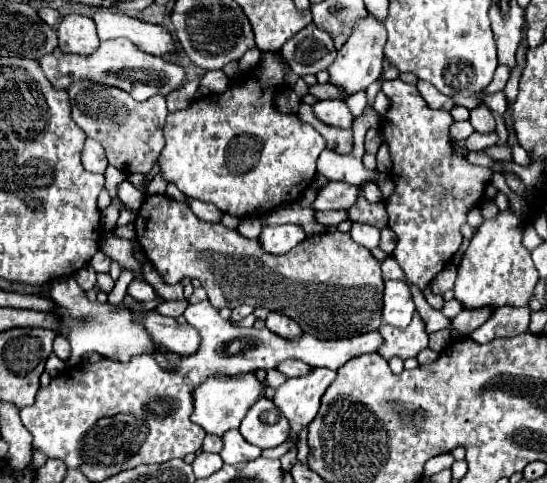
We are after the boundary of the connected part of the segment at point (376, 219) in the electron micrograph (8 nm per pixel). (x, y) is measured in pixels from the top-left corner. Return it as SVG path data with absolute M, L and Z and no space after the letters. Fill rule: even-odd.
M359 188L356 204L348 210L348 220L350 222L364 222L372 224L376 228L388 226L388 214L386 214L385 202L370 203L362 195L362 189Z

